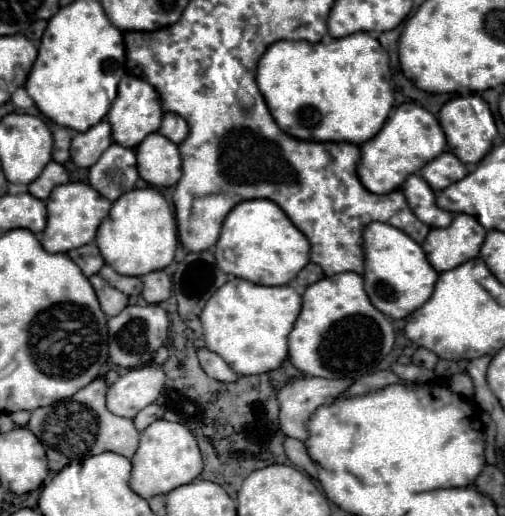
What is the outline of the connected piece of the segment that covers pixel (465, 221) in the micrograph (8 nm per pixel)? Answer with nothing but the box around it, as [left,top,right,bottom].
[423,214,487,272]

